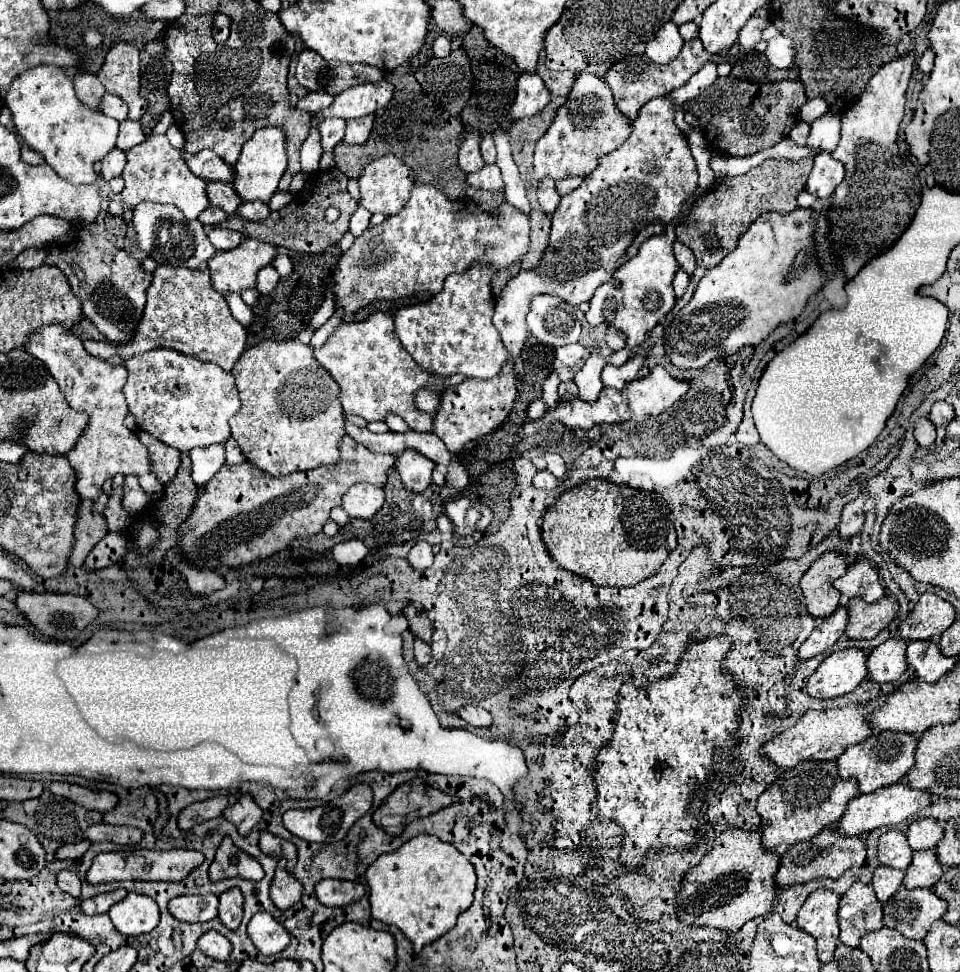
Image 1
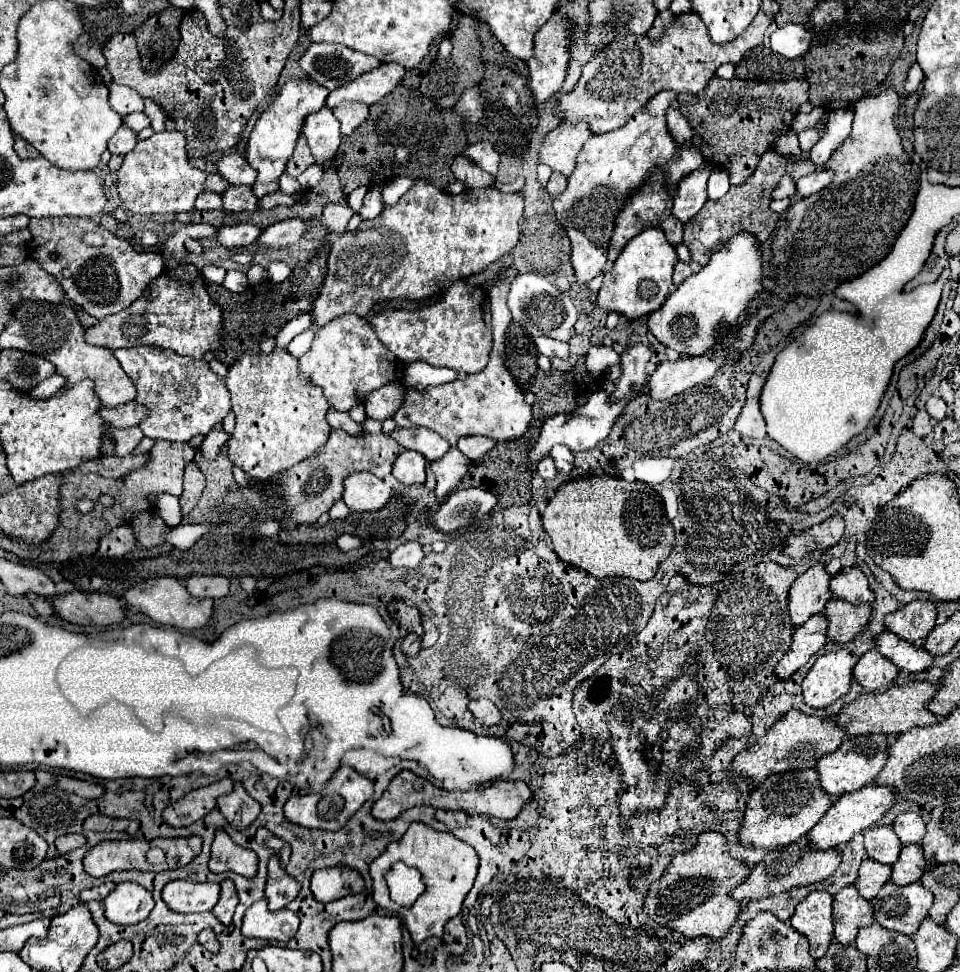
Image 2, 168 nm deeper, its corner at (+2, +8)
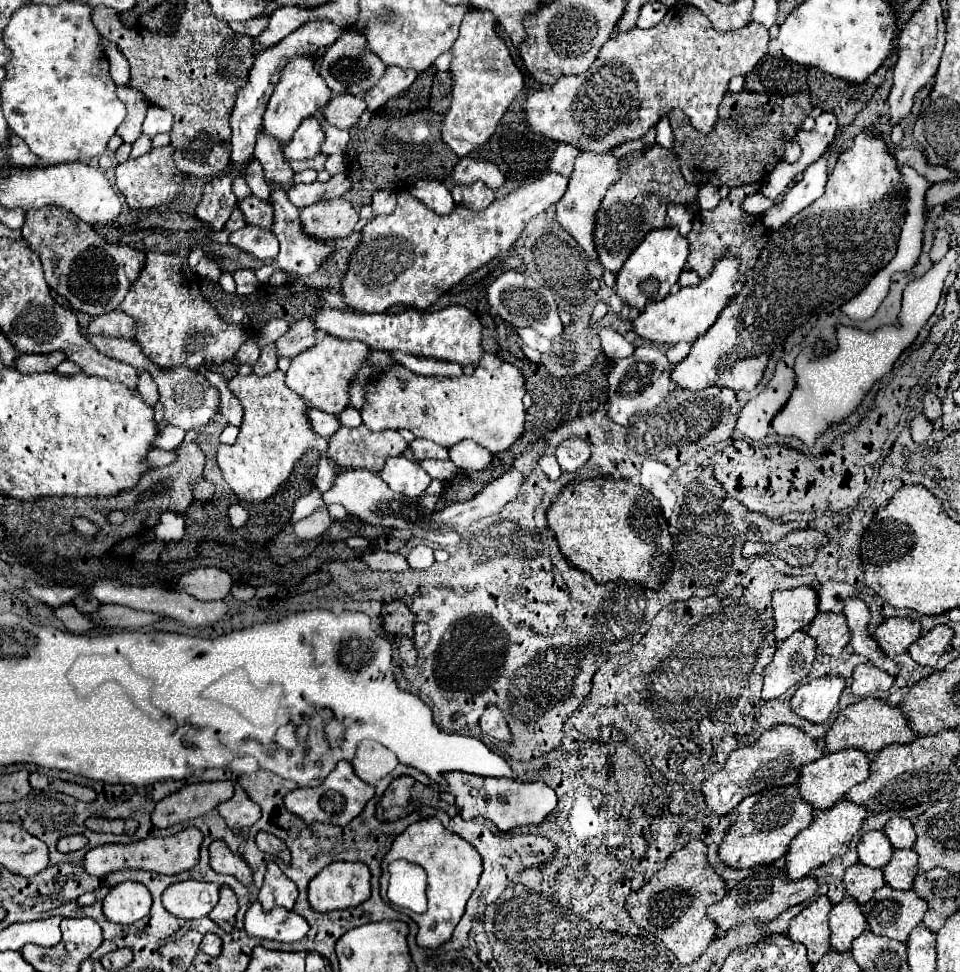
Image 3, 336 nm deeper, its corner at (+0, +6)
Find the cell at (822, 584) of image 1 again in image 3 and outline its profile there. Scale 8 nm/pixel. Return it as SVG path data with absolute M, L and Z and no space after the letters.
M809 585L789 591L775 591L771 603L775 615L775 635L779 641L787 639L793 631L809 627L819 613L819 595Z

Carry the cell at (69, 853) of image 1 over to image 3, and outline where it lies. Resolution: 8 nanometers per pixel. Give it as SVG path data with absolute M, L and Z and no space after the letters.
M69 835L69 837L63 837L59 839L57 843L57 849L61 853L71 853L71 851L79 851L81 847L85 847L89 841L83 837L83 835Z

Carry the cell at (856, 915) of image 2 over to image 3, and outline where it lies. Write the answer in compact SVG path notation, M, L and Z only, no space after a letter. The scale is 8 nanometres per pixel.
M845 895L841 903L833 905L829 913L829 925L831 925L831 947L843 953L851 951L853 939L865 931L867 921L859 903L853 901L849 895Z

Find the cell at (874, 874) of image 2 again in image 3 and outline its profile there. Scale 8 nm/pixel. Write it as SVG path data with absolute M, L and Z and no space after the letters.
M855 863L845 873L847 893L853 895L857 899L857 903L861 903L861 905L867 903L881 885L885 885L881 869L873 869L863 863Z

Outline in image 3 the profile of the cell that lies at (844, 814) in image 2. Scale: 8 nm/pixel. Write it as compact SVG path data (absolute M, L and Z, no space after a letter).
M841 799L835 807L827 809L825 813L821 811L817 815L817 819L813 821L813 825L809 825L805 831L797 833L793 843L789 845L787 865L785 865L787 877L797 881L797 879L809 875L811 869L815 869L819 865L825 865L825 863L829 863L835 857L845 855L853 835L859 833L859 829L863 827L867 815L869 815L869 809L865 805L859 805L859 803L853 803L853 801L847 801L847 799Z

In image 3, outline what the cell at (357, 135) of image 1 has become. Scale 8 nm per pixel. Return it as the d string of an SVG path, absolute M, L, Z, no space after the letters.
M341 93L327 103L327 107L323 109L323 115L331 125L335 125L339 129L351 129L353 125L357 125L357 121L365 113L365 109L367 109L367 105L361 97Z

